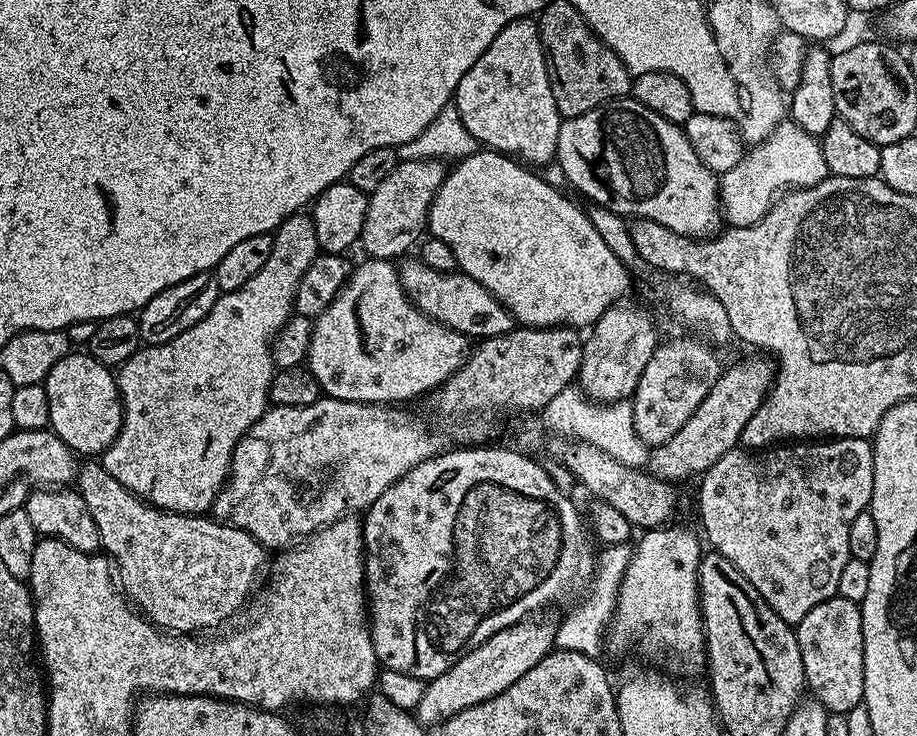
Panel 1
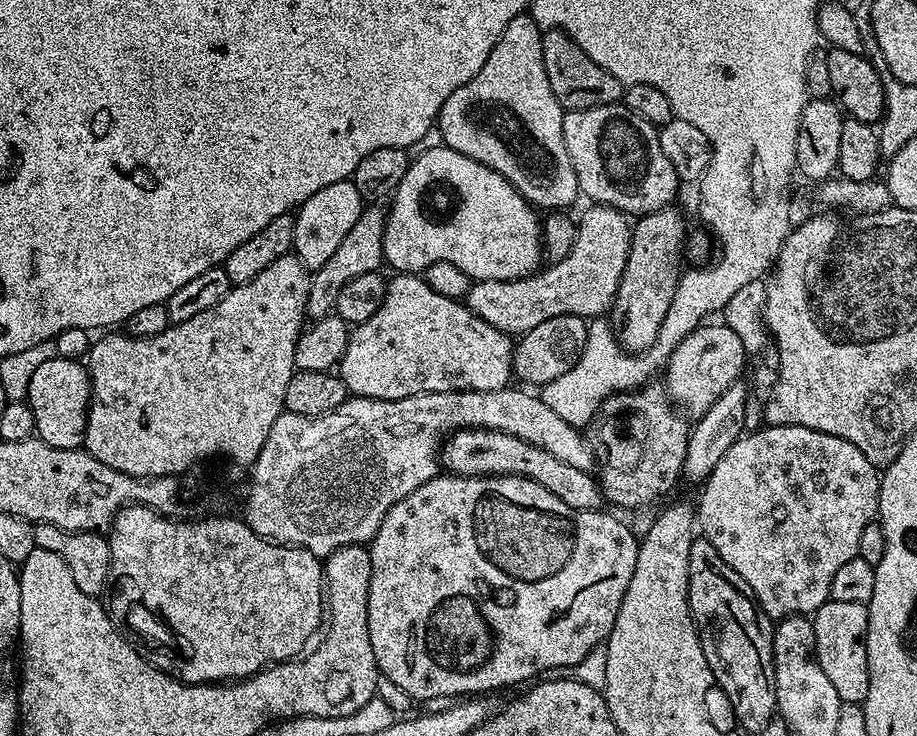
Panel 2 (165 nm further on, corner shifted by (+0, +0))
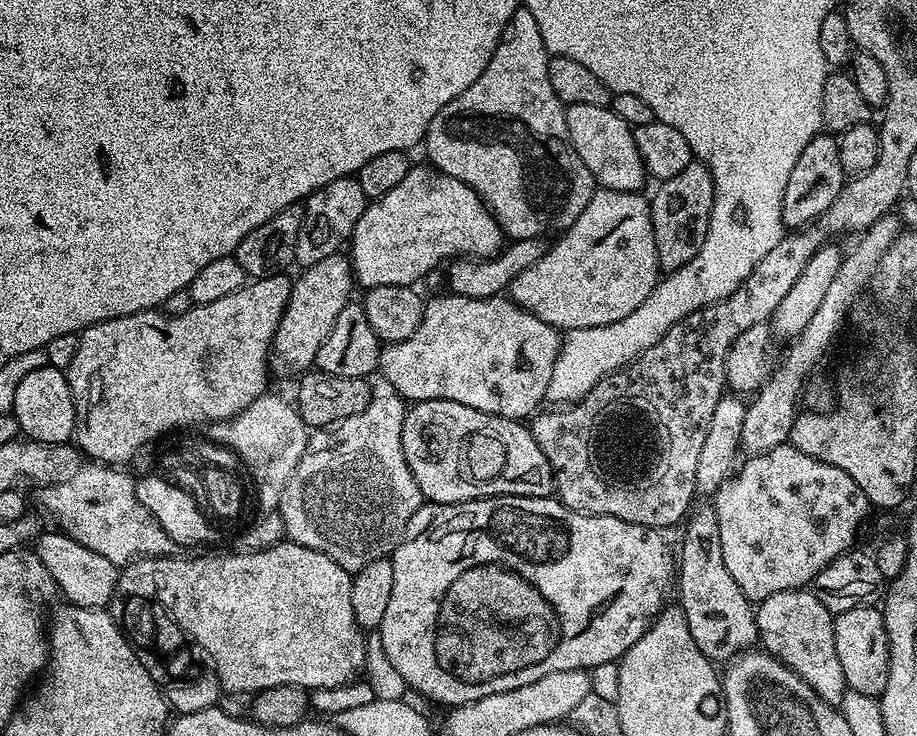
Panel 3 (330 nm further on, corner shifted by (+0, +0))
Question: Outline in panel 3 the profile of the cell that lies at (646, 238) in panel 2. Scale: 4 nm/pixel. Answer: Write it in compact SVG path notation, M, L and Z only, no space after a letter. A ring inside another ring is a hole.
M694 162L674 174L674 178L659 181L656 193L651 193L652 225L654 226L654 242L658 246L658 262L665 273L676 272L690 258L702 250L702 242L706 242L706 230L710 226L712 207L714 206L714 178L704 164Z

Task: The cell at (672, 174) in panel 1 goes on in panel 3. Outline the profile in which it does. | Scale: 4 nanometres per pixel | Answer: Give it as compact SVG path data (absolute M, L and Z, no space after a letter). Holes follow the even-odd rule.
M569 104L565 107L564 117L574 150L578 150L578 158L586 162L586 170L590 170L599 187L623 192L640 192L643 189L646 173L634 142L633 129L622 122L622 118L618 118L611 107Z

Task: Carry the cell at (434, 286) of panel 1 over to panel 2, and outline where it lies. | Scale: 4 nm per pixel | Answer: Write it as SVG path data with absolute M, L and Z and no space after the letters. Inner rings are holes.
M605 204L588 206L584 217L579 217L572 252L566 258L556 263L549 263L543 270L531 276L523 276L520 280L475 281L466 295L468 309L478 318L482 318L482 322L502 330L513 338L524 336L534 326L539 326L542 322L556 318L558 315L576 315L583 318L603 317L616 299L616 291L622 282L622 270L626 270L626 260L631 249L632 224L629 217L616 208L607 208Z

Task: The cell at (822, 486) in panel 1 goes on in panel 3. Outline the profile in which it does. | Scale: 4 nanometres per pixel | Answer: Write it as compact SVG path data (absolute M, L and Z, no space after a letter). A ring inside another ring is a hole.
M791 442L774 446L760 456L748 456L734 475L718 489L714 507L718 514L718 538L722 538L722 562L730 570L730 578L738 582L742 594L750 602L770 598L770 594L804 590L834 558L849 551L870 513L862 486L838 470L810 454L802 454Z

